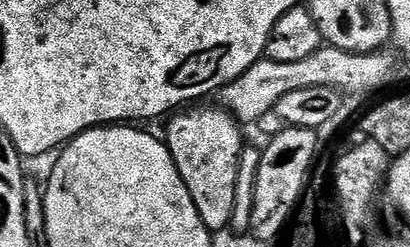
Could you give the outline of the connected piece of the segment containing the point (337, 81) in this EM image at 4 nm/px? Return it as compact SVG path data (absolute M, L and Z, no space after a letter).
M325 44L314 55L307 59L298 59L298 63L278 63L261 59L255 61L238 79L218 90L219 104L227 109L237 122L245 126L263 119L267 113L275 110L276 104L290 91L306 91L306 87L330 87L339 89L345 95L351 93L368 93L371 89L380 89L392 77L392 61L387 52L347 53Z

